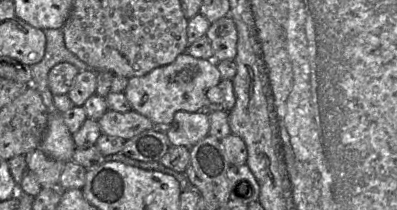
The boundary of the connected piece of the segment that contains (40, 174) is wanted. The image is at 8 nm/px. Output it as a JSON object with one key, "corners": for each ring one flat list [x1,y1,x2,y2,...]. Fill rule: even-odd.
{"corners":[[40,148,25,155,27,171,31,171,42,188,60,188,60,176,66,162,47,156]]}

